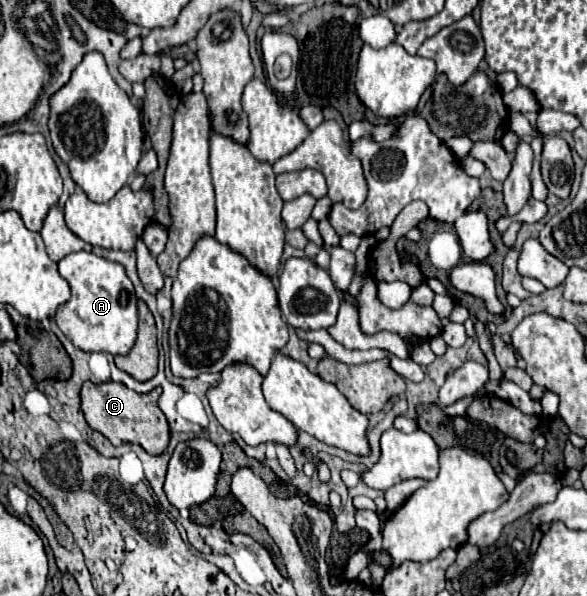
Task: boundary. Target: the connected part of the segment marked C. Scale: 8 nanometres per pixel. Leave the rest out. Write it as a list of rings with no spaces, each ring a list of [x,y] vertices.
[[[85,382],[81,388],[81,412],[85,414],[87,424],[93,430],[101,432],[105,438],[109,438],[113,446],[133,442],[149,454],[161,454],[169,444],[169,424],[165,420],[165,414],[157,406],[159,394],[161,388],[153,388],[147,394],[139,394],[119,382]]]

